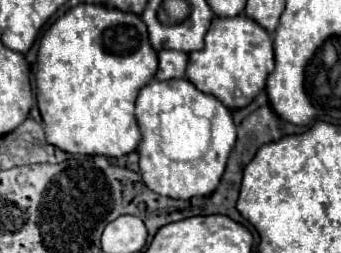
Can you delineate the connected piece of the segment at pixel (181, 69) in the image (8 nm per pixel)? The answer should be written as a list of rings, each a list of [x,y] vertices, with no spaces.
[[[159,51],[159,71],[157,79],[167,81],[167,79],[179,79],[185,77],[185,67],[187,67],[187,53],[183,51]]]

